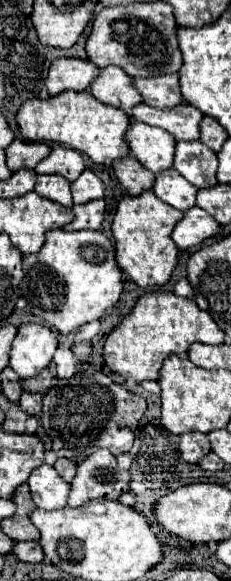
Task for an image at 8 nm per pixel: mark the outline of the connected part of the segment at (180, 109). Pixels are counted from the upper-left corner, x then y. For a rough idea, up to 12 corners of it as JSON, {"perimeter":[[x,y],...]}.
{"perimeter":[[137,104],[137,122],[199,140],[203,114],[191,104],[171,110]]}

